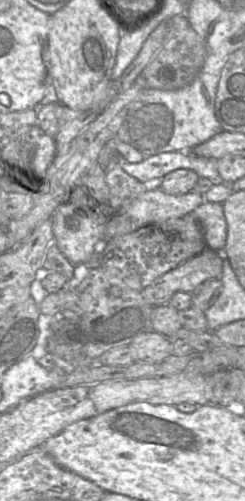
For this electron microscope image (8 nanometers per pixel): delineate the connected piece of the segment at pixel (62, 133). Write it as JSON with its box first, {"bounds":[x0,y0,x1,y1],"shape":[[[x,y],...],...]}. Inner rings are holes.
{"bounds":[54,102,98,153],"shape":[[[57,102],[55,112],[58,130],[54,137],[56,153],[65,153],[71,141],[98,115],[93,112],[73,110]]]}

